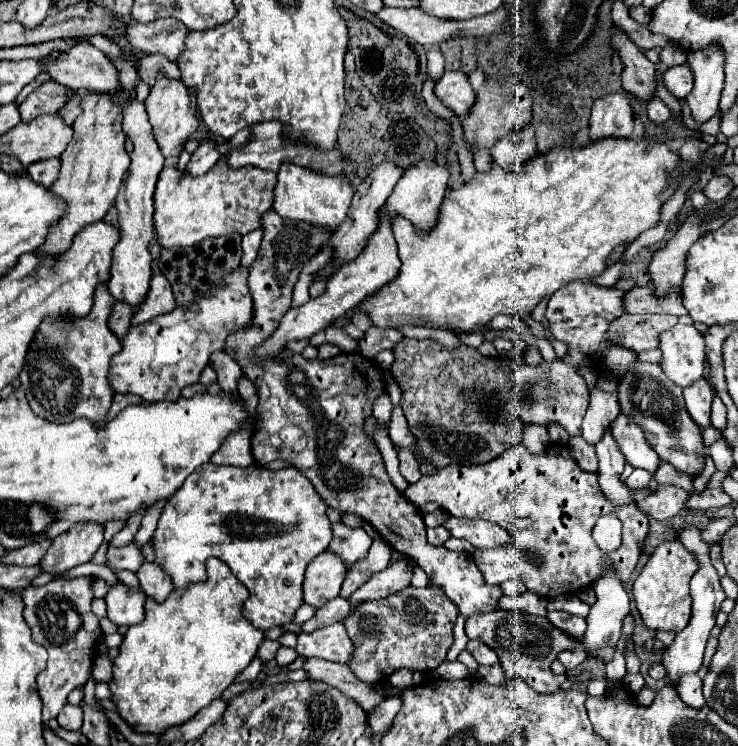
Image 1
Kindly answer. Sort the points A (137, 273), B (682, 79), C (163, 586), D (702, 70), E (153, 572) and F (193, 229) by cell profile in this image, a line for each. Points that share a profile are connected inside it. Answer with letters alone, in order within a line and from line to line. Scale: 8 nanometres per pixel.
A
B
C E
D
F

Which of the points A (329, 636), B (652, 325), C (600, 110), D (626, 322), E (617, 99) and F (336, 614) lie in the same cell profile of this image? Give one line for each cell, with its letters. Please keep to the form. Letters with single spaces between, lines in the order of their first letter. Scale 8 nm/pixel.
A
B D
C E
F

